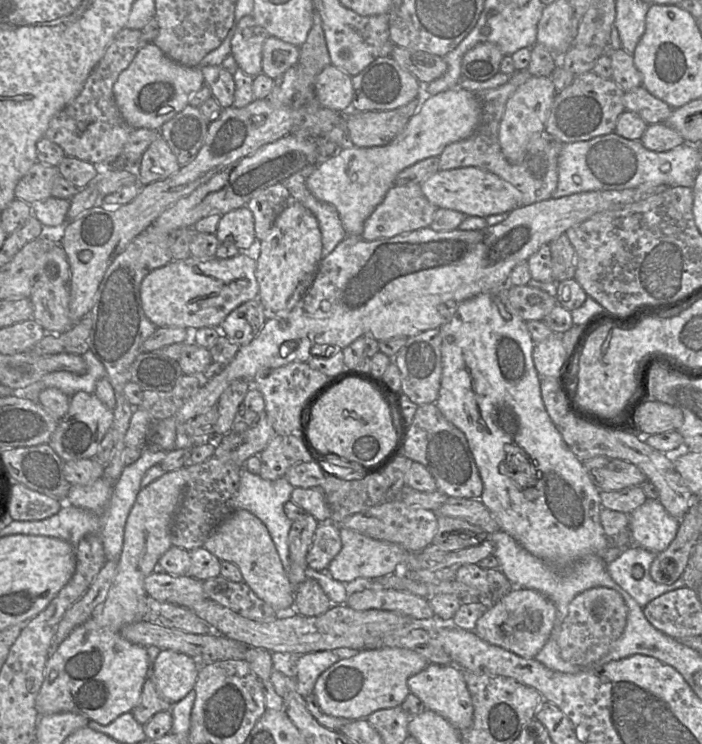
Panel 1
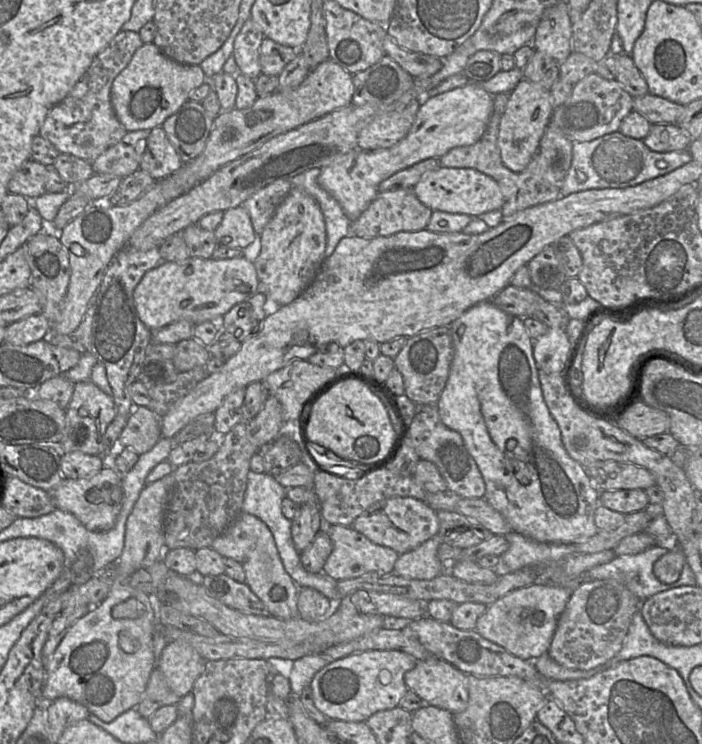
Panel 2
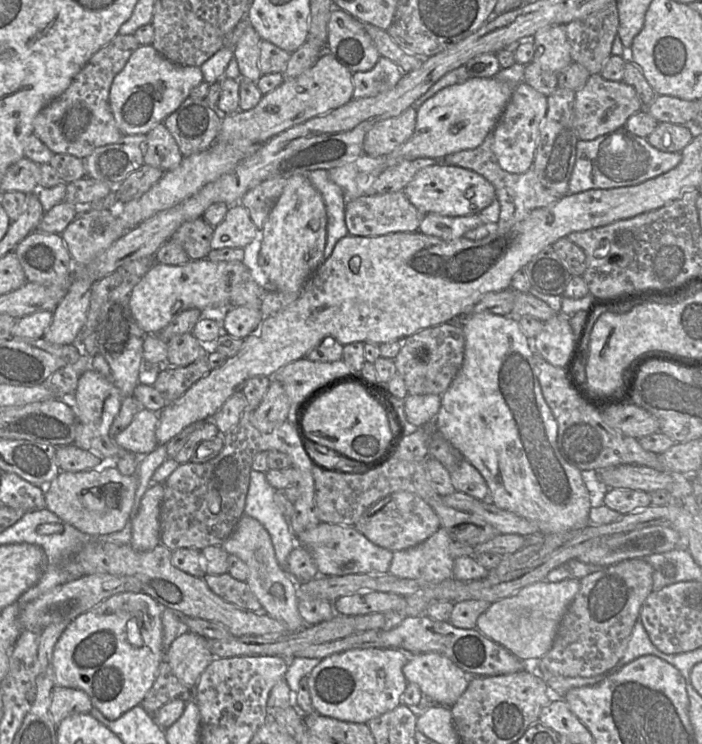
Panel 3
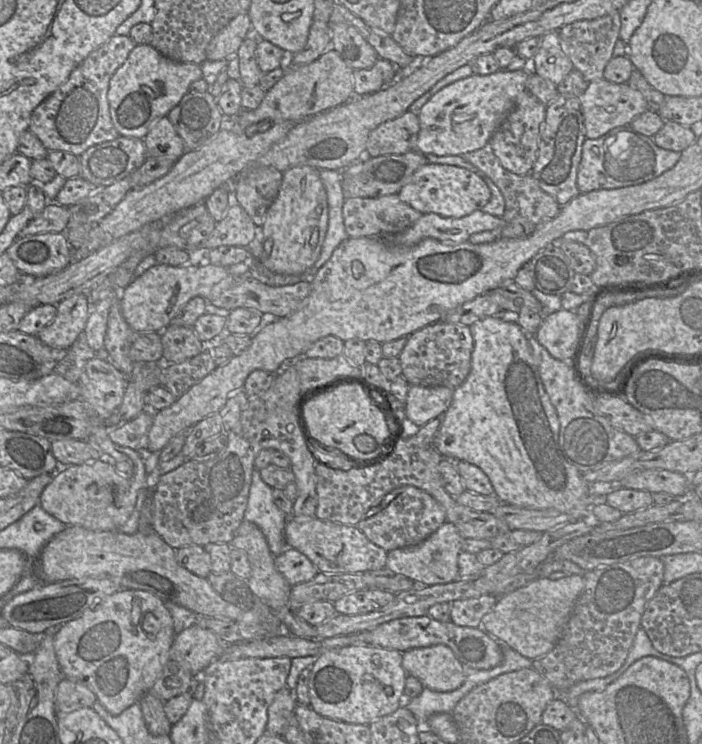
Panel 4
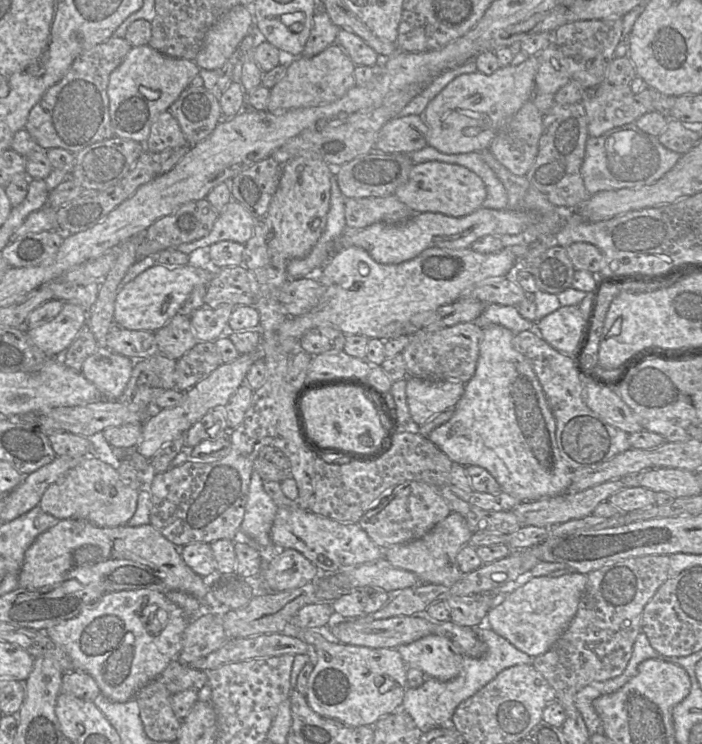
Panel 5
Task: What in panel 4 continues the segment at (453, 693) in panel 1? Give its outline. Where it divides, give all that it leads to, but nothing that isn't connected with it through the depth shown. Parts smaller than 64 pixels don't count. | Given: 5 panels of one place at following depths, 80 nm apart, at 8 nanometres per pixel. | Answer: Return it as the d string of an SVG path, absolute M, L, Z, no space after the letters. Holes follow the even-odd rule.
M446 645L413 648L402 653L402 666L408 675L418 678L424 688L448 692L464 682L462 664Z

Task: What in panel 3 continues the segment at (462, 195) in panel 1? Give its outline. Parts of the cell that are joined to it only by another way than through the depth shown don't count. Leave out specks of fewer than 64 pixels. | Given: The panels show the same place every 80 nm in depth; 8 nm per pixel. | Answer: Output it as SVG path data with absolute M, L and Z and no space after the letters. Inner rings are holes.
M437 162L418 171L403 192L421 212L442 216L469 216L479 214L496 198L494 186L480 174L463 167Z

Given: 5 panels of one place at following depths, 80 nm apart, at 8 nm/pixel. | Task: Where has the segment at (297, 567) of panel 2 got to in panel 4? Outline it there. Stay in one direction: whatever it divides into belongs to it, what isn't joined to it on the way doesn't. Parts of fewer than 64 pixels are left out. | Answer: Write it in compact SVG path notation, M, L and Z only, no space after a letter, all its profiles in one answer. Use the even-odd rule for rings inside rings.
M254 469L244 520L260 528L276 557L286 548L284 529L288 515L275 504L272 489L263 481L260 471Z

